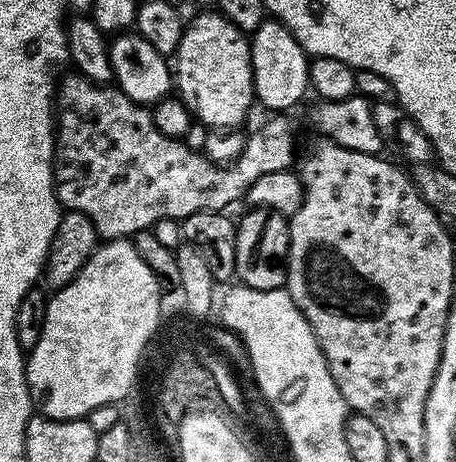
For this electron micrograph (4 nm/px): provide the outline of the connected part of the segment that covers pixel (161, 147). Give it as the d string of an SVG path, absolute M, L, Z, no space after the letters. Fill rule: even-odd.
M70 74L71 76L62 77L61 83L57 88L57 143L55 146L55 196L64 209L72 212L85 214L93 222L97 234L104 241L109 240L126 240L134 238L138 232L145 232L154 229L155 223L161 218L173 218L177 221L184 221L187 217L197 214L198 212L218 212L220 210L230 209L230 204L234 200L242 201L246 197L247 191L261 178L264 174L273 174L274 172L285 172L292 167L291 163L295 160L295 128L291 125L290 115L275 114L272 120L267 120L255 133L247 136L247 145L245 150L239 155L232 164L226 166L215 164L203 152L195 152L182 139L166 136L161 134L161 130L153 122L151 117L152 109L150 107L134 104L118 86L104 86L95 84L92 80L86 80L84 76Z

